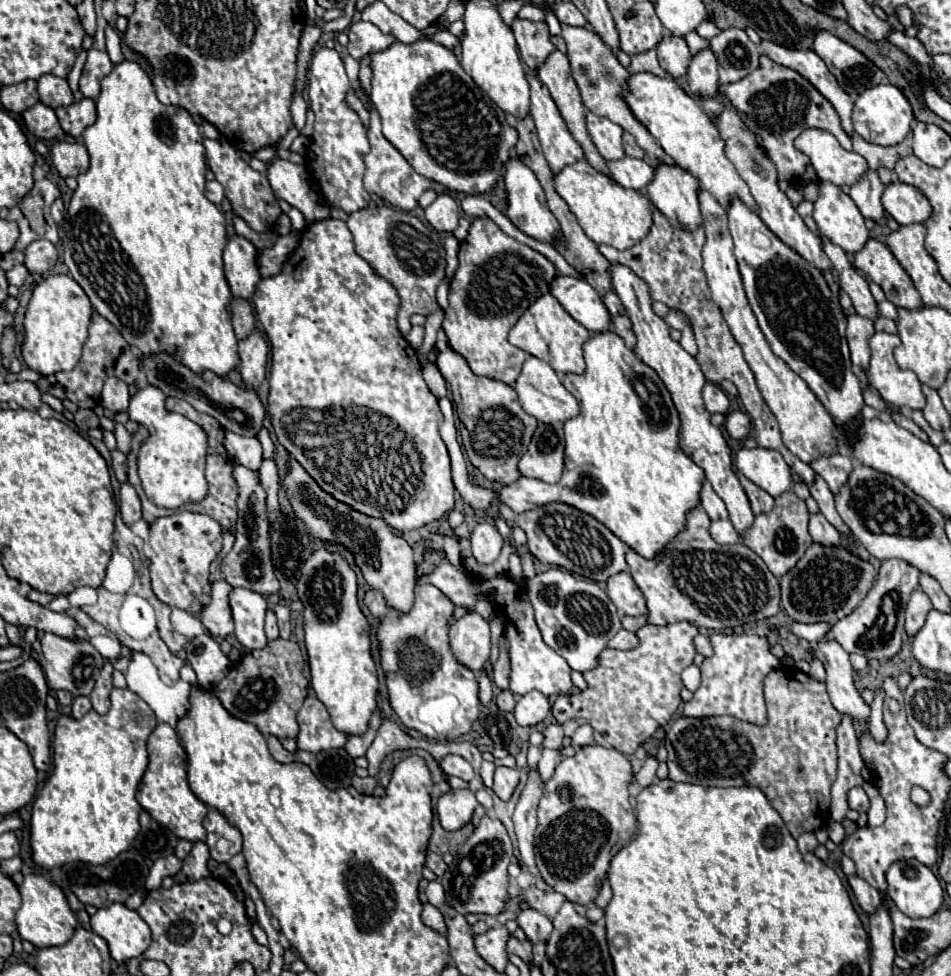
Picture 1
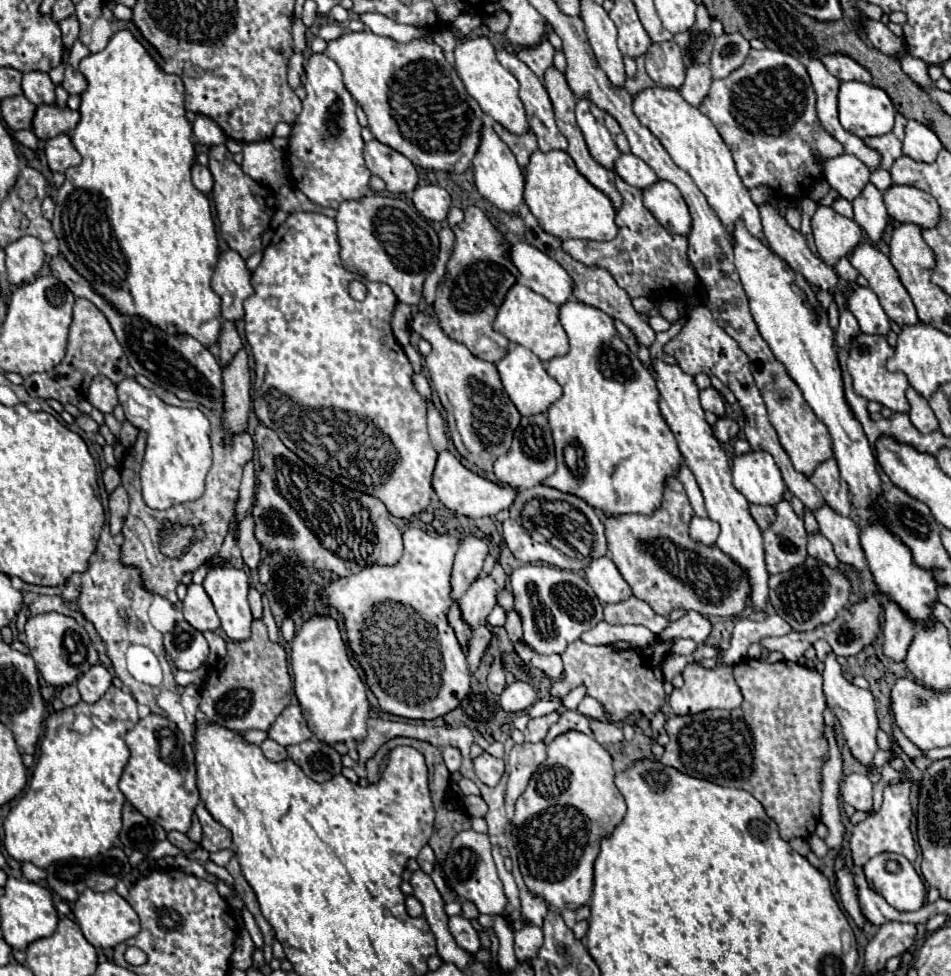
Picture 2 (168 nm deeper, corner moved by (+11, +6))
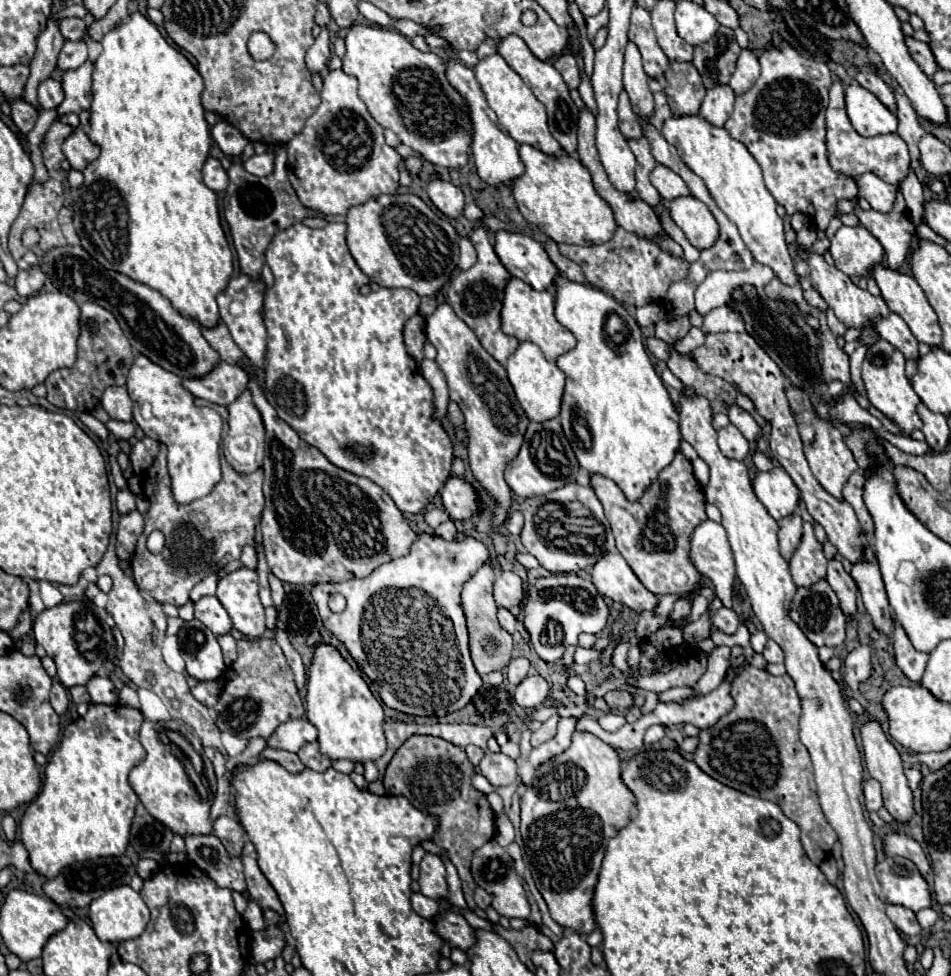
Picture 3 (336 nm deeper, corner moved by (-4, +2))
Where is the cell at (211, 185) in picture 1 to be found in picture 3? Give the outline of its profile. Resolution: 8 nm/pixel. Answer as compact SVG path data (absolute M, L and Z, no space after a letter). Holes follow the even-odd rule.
M208 157L208 161L204 163L202 179L212 191L224 191L228 187L228 175L226 175L224 167L220 165L220 161L214 157Z

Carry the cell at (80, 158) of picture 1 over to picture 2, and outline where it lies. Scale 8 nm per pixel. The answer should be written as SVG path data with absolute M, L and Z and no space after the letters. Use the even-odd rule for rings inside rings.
M57 135L49 141L45 141L45 157L51 171L65 171L73 165L81 163L81 155L73 147L69 135Z

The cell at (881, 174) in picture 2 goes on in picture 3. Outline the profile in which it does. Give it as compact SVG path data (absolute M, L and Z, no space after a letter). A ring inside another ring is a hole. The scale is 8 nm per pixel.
M914 171L908 173L908 179L904 179L898 189L902 191L904 199L906 199L906 207L910 211L910 217L912 217L912 223L916 227L914 235L918 237L918 227L924 223L924 187L922 183L918 181L918 177L914 175Z

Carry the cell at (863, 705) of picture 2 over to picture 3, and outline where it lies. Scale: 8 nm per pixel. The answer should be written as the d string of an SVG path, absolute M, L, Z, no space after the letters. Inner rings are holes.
M874 721L866 723L862 727L862 743L864 743L864 759L866 759L866 769L870 773L870 777L874 777L876 781L880 781L882 785L882 797L884 797L884 807L890 811L890 815L894 817L894 823L908 823L914 815L914 797L912 791L908 787L908 781L904 777L904 767L902 767L902 759L900 753L896 751L896 747L890 743L890 739L886 737L886 733L882 731L882 727Z

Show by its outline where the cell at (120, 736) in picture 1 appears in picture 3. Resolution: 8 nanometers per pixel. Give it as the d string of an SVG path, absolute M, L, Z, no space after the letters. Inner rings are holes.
M92 703L84 717L80 717L78 721L70 723L64 729L62 741L44 769L42 791L26 807L20 819L20 839L28 851L30 865L38 875L44 875L46 879L54 879L64 867L76 861L116 857L126 851L130 825L132 825L136 803L138 803L138 795L128 783L128 773L146 757L138 741L138 731L140 731L142 721L144 721L142 713L132 707ZM96 723L106 725L106 729L98 731Z

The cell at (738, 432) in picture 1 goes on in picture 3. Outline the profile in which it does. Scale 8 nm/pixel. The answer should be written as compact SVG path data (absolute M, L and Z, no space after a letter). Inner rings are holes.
M728 425L718 431L718 445L728 459L742 461L750 453L750 443L740 435L740 431L734 425Z

